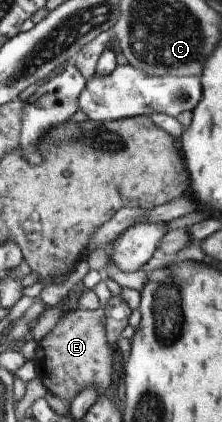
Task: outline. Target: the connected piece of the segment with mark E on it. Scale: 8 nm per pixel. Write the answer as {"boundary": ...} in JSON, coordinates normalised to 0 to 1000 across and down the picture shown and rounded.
{"boundary":[[[446,723],[423,735],[333,732],[261,756],[261,765],[198,794],[167,813],[135,818],[135,836],[144,846],[135,855],[153,870],[158,893],[171,896],[189,912],[234,936],[279,945],[320,943],[387,922],[387,917],[450,917],[455,931],[495,912],[495,886],[514,870],[505,863],[523,858],[523,841],[491,825],[491,808],[473,791],[477,751],[473,737]]]}

